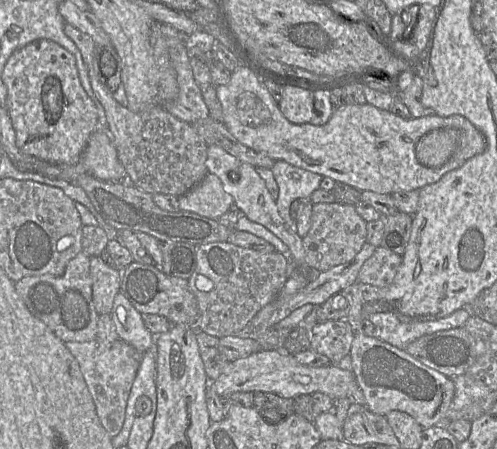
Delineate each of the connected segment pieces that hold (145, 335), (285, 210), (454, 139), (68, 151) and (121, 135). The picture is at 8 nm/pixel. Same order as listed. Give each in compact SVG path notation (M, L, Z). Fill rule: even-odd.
M121 292L114 298L110 315L119 338L133 346L139 353L144 353L154 345L155 335L145 326L143 315ZM119 306L123 306L127 312L125 326L118 319Z
M277 160L271 170L279 187L279 196L276 200L279 214L296 230L296 221L290 215L291 203L296 199L310 199L311 194L320 188L324 177L283 160Z
M444 127L425 134L416 144L418 162L431 169L439 169L446 165L460 145L460 130Z
M47 39L31 42L14 51L8 58L2 71L2 81L7 89L5 108L19 150L46 163L74 164L81 160L91 135L98 128L98 112L81 85L73 54Z
M69 23L64 24L64 32L82 55L92 89L105 110L105 128L112 137L118 159L126 170L129 182L151 195L169 194L176 197L198 185L208 174L205 165L208 145L194 127L170 114L163 105L148 105L138 112L133 112L119 104L94 71L96 44L93 39Z

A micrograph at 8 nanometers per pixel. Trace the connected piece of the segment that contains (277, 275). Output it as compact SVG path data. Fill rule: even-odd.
M212 242L197 247L196 268L188 279L196 297L200 317L196 330L217 338L236 336L265 305L281 292L287 280L288 255L262 252L229 242Z

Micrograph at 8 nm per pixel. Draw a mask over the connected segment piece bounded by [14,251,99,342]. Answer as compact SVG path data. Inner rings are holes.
M84 251L72 258L62 276L28 276L17 281L15 290L30 313L63 342L87 342L97 338L98 313L92 302L90 256Z

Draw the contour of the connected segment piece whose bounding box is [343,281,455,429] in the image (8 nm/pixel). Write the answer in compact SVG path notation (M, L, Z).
M357 281L343 291L346 292L345 296L350 305L350 311L346 320L351 325L353 332L353 341L348 355L348 365L363 392L366 401L365 407L372 413L382 416L385 416L393 410L405 412L412 416L423 429L436 425L444 425L446 427L446 424L449 423L447 420L447 412L455 392L452 379L422 364L405 350L398 349L377 338L366 336L362 331L362 320L364 319L362 318L362 307L366 302L362 297L360 282Z

